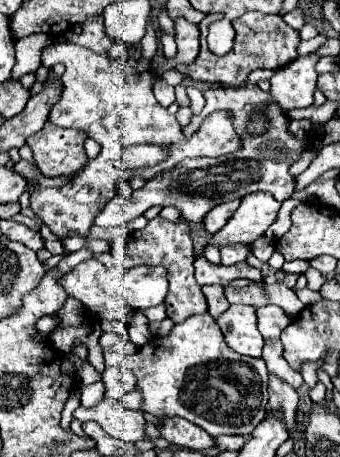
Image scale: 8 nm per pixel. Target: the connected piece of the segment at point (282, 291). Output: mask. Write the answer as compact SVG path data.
M253 282L245 288L227 286L225 296L231 304L251 304L255 308L265 306L265 304L277 304L291 316L297 316L305 308L305 304L297 298L297 294L293 290L279 282L277 284Z

